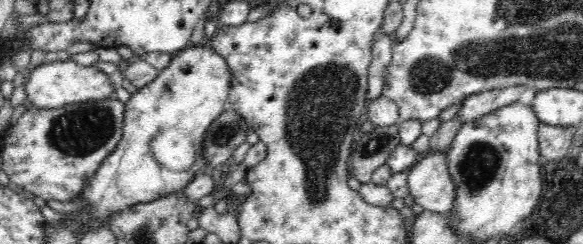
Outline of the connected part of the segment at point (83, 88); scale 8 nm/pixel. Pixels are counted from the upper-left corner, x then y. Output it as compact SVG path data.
M73 59L43 63L35 67L25 85L27 99L34 107L56 109L72 103L95 103L115 96L112 79L96 66L82 66Z

